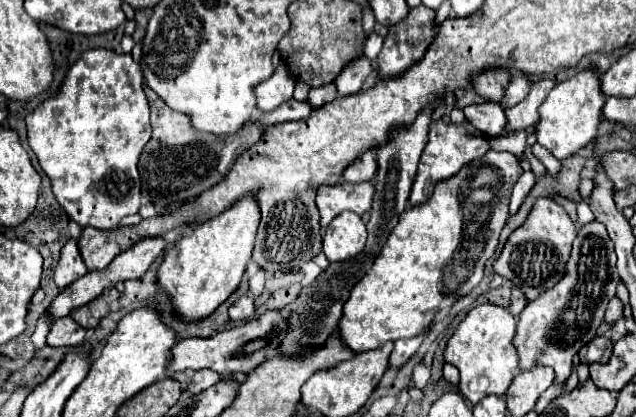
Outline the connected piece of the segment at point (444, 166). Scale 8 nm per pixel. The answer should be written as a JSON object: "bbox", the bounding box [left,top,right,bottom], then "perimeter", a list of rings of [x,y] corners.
{"bbox":[409,121,489,205],"perimeter":[[[433,121],[431,129],[429,129],[429,141],[425,145],[425,151],[421,153],[421,163],[419,163],[417,177],[413,181],[409,203],[411,205],[425,203],[431,197],[433,187],[437,185],[437,181],[449,179],[463,165],[467,165],[475,159],[481,159],[487,151],[489,151],[489,145],[487,145],[485,135],[479,133],[469,121],[465,121],[463,125],[439,125],[439,121]]]}

